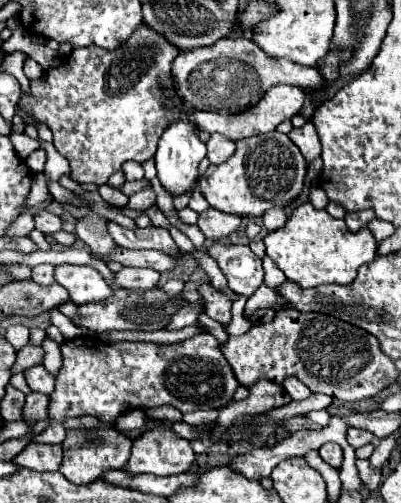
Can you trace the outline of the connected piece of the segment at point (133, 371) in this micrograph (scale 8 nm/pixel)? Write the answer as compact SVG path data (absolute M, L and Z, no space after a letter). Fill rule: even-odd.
M207 331L173 345L131 341L109 345L97 337L79 337L65 341L61 345L61 355L63 367L59 369L57 387L47 411L49 427L33 435L31 443L63 443L63 421L81 415L97 415L105 423L113 423L117 415L129 409L159 407L165 403L183 413L221 409L239 387L231 367L219 353L219 341Z

